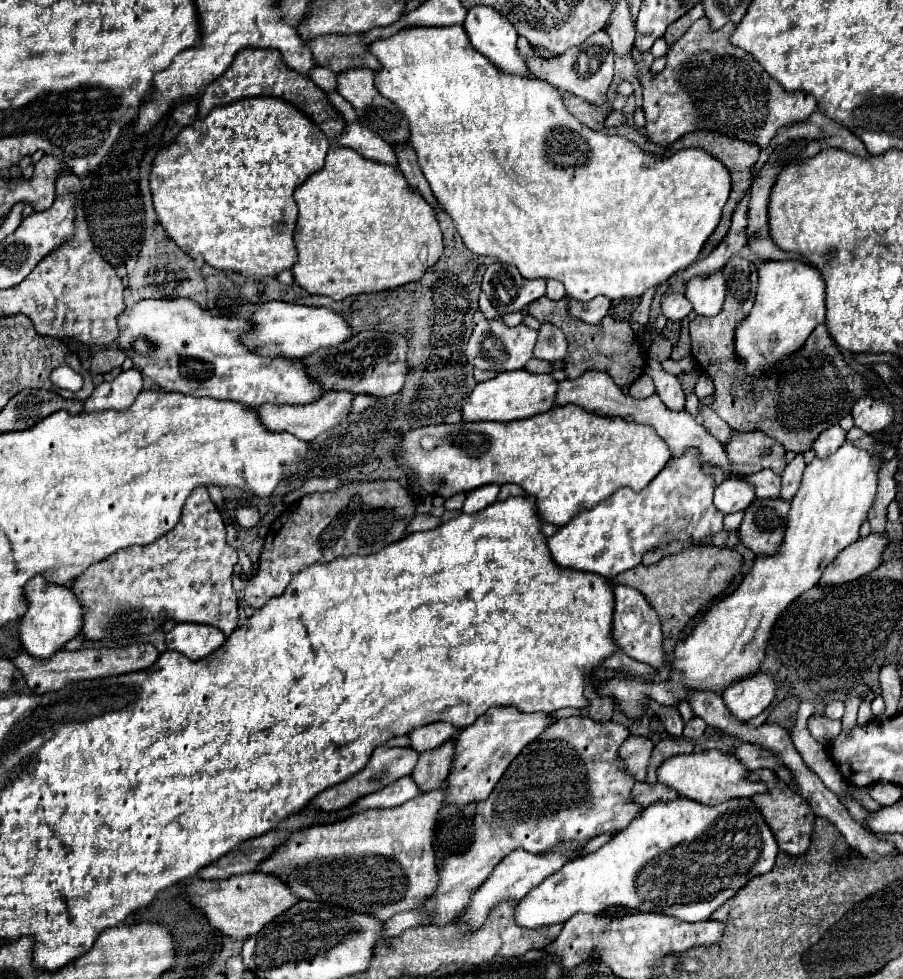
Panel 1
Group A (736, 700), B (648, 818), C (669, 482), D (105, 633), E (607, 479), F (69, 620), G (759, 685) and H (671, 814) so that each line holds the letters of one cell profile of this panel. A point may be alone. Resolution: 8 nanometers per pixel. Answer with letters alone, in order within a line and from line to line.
A G
B H
C
D
E
F

